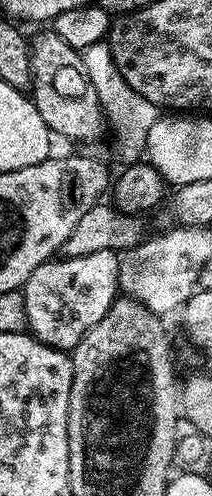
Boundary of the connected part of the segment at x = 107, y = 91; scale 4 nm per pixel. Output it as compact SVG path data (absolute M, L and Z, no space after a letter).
M104 40L89 46L81 53L81 62L85 65L85 74L89 77L95 89L95 95L101 104L104 120L113 128L113 141L117 144L117 153L122 157L122 162L137 163L142 160L141 152L149 141L149 136L154 136L159 110L157 106L143 99L119 75L119 67L115 67L115 59L111 55L108 44Z

